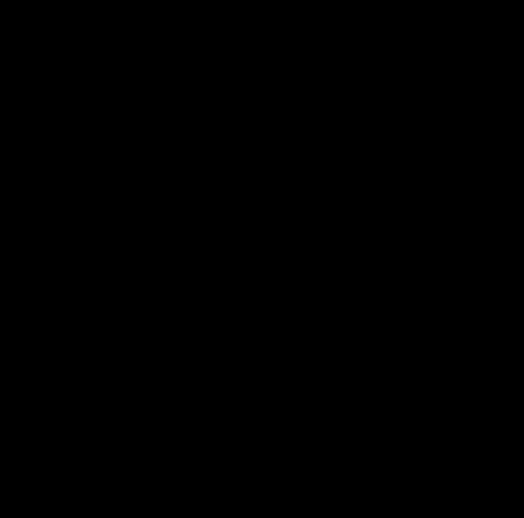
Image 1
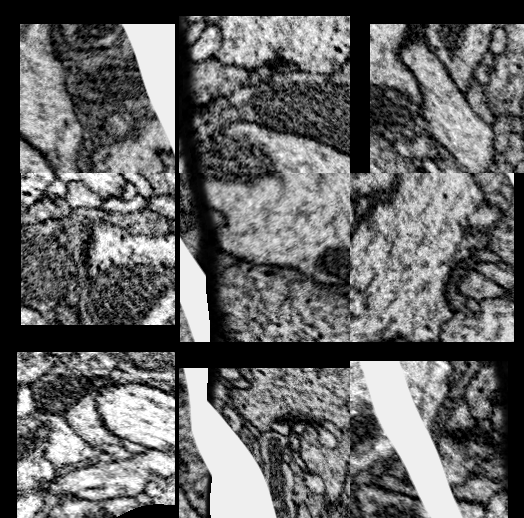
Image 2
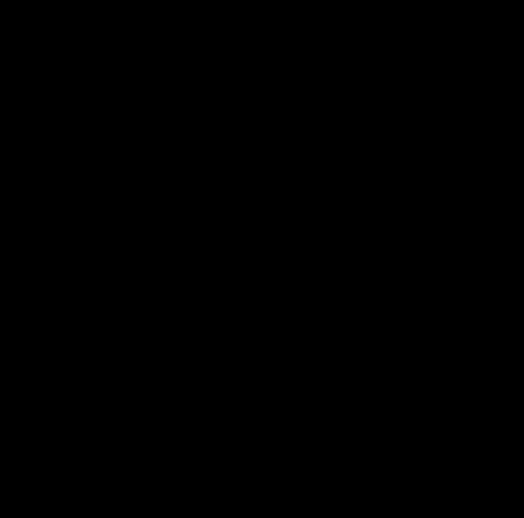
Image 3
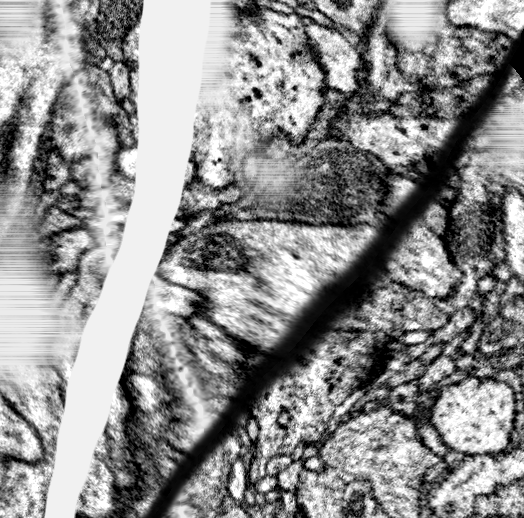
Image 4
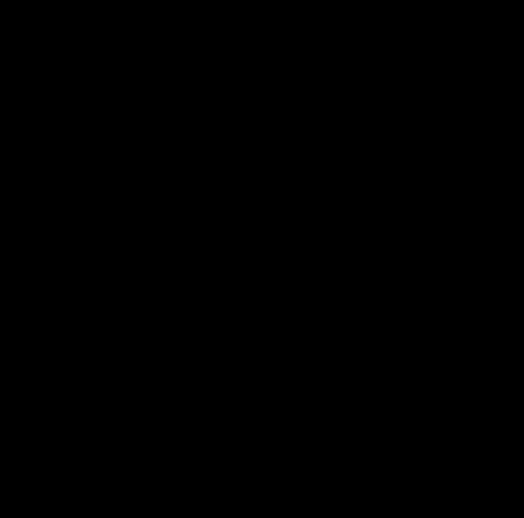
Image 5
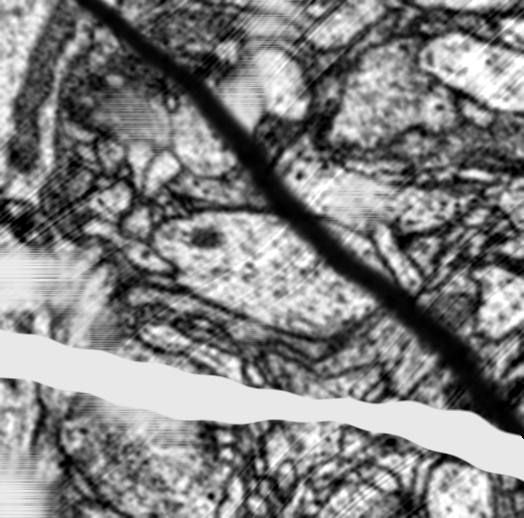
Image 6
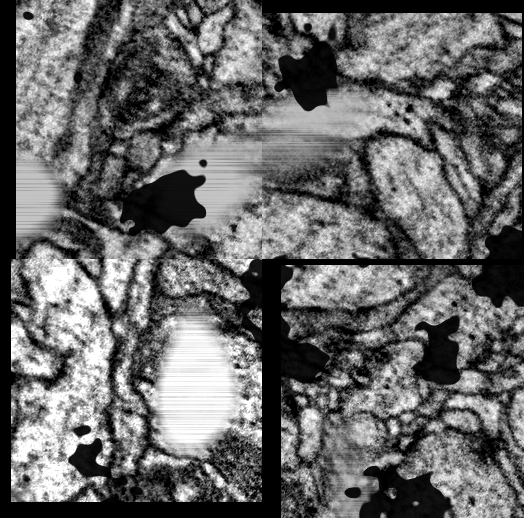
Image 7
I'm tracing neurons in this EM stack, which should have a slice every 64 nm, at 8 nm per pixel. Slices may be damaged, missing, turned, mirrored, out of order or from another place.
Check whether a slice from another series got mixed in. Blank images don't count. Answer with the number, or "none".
none

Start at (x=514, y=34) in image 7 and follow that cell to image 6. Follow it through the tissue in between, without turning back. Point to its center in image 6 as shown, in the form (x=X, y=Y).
(x=472, y=113)

